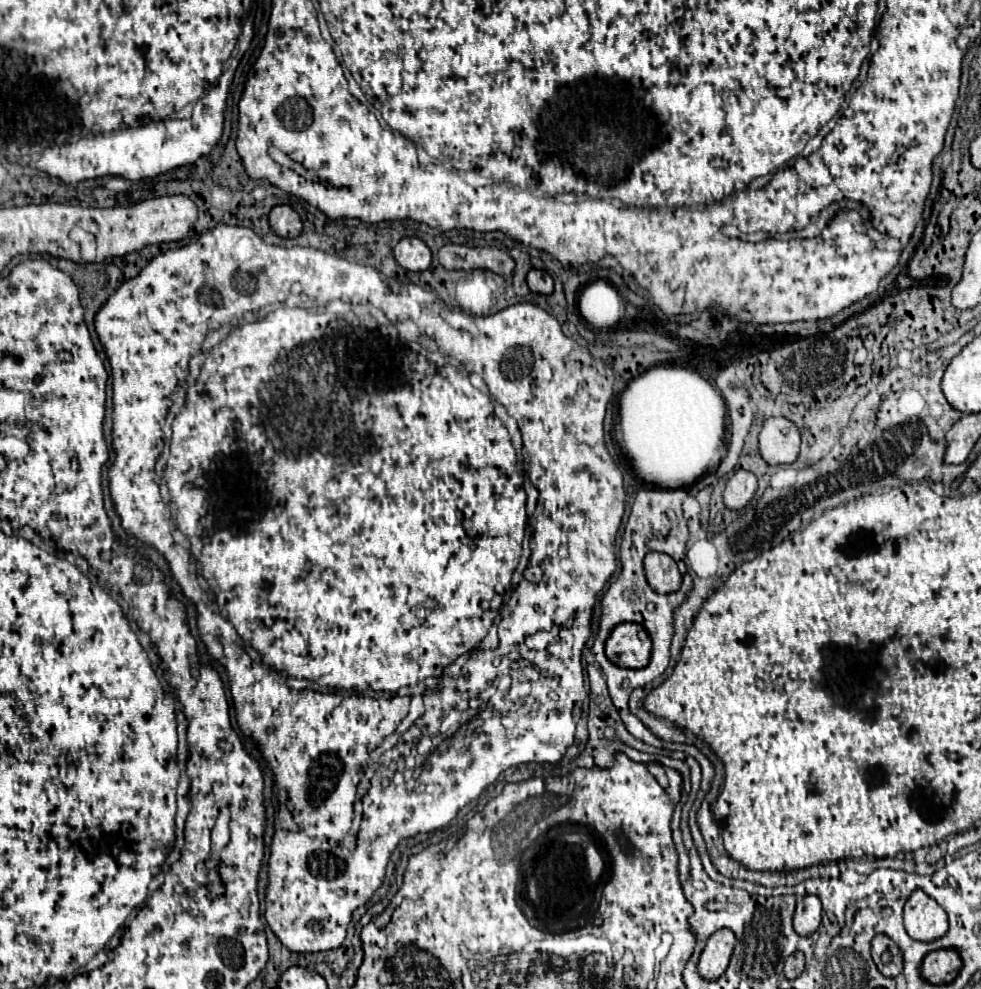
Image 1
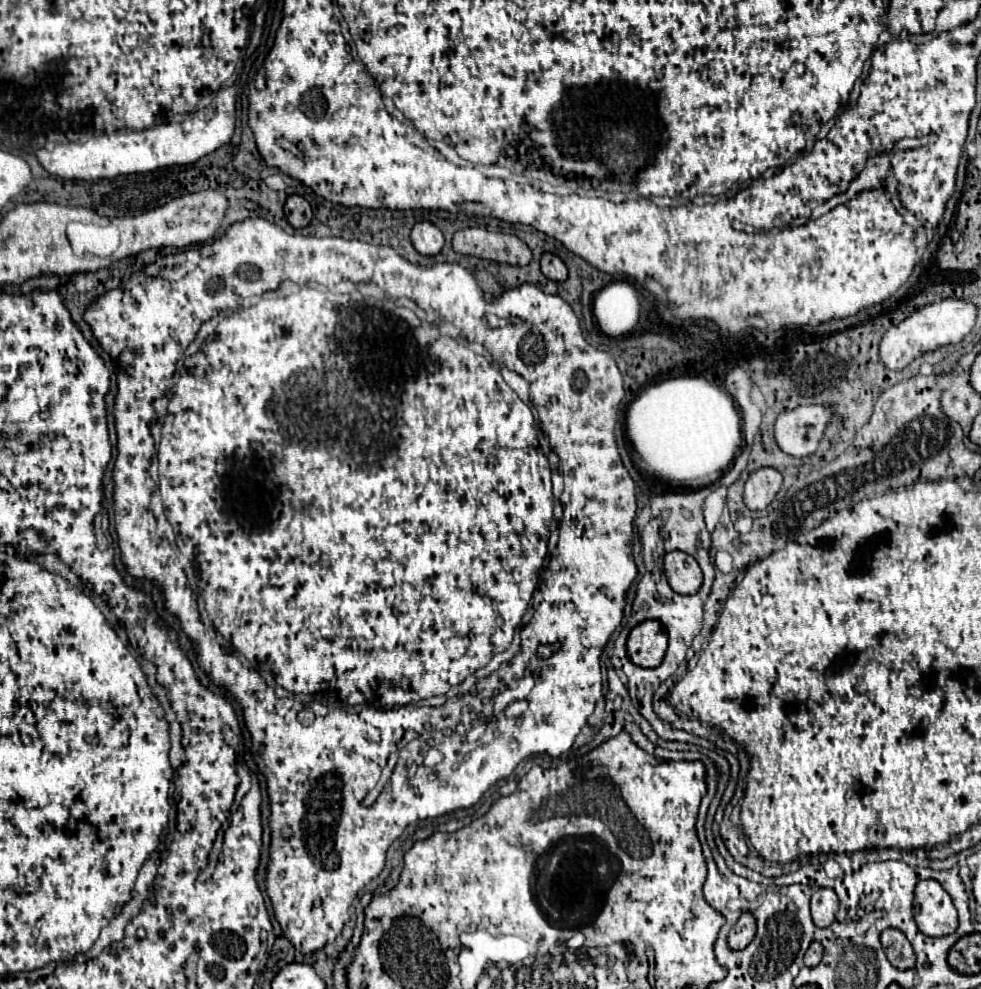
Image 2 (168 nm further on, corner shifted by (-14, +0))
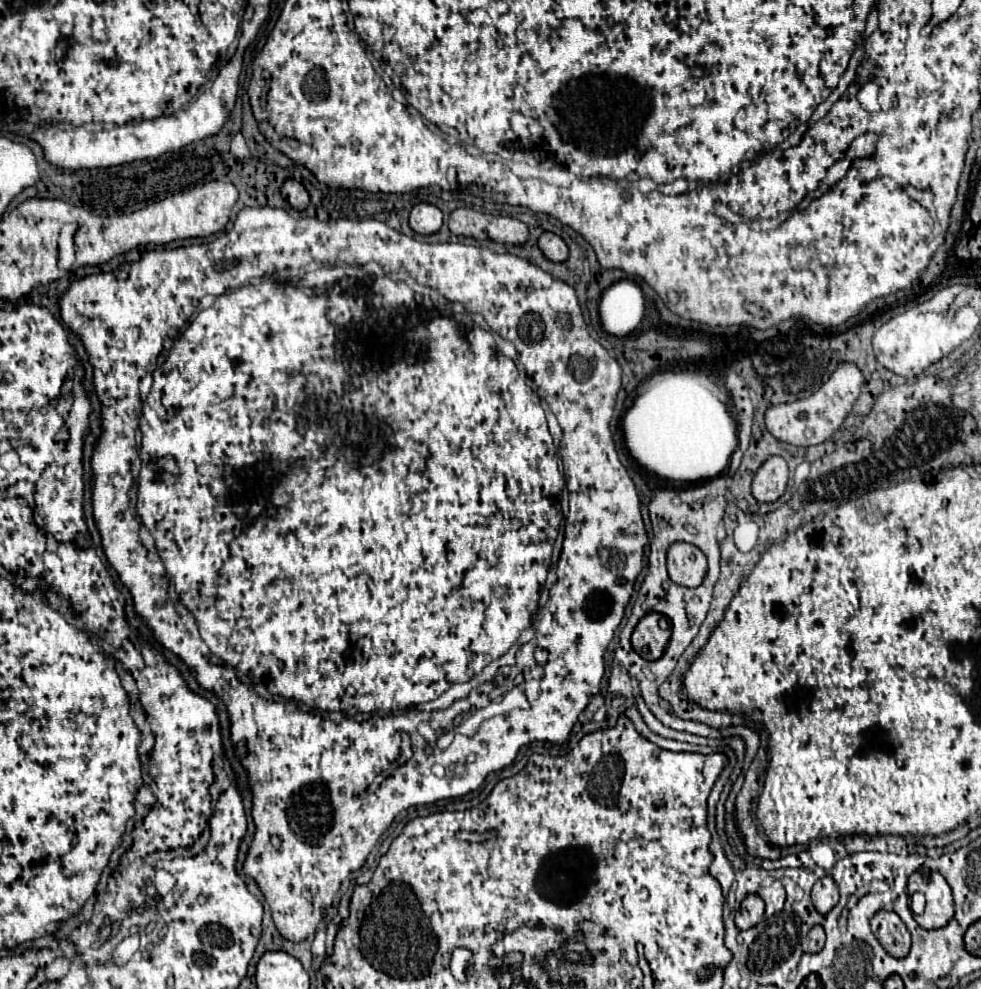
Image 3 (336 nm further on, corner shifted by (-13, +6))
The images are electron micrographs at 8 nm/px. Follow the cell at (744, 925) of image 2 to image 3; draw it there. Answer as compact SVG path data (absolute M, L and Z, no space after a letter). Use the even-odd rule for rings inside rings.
M747 895L739 907L739 911L735 913L735 925L737 929L745 931L745 929L751 929L753 925L757 925L763 917L763 911L765 911L765 905L761 901L761 897L757 895Z

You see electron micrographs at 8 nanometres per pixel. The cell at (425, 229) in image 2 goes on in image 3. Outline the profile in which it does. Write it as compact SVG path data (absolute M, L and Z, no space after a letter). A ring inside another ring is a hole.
M419 203L413 207L413 211L409 215L409 225L419 235L433 235L441 229L443 215L435 205Z

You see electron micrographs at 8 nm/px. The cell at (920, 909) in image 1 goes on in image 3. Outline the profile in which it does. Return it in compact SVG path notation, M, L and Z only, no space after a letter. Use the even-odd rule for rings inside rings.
M939 871L913 873L909 877L909 891L921 891L927 899L927 907L923 915L915 915L915 921L923 929L939 929L945 927L955 915L955 903L951 895L951 887Z

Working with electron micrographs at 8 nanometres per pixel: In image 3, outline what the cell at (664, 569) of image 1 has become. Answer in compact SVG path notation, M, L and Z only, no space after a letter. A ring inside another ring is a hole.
M673 543L667 551L667 571L673 583L697 587L707 573L707 559L701 549L691 543Z

